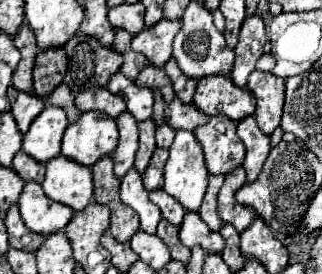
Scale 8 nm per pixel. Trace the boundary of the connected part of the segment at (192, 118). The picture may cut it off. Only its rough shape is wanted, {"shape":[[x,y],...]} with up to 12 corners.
{"shape":[[174,97],[164,119],[174,129],[194,131],[208,115]]}

